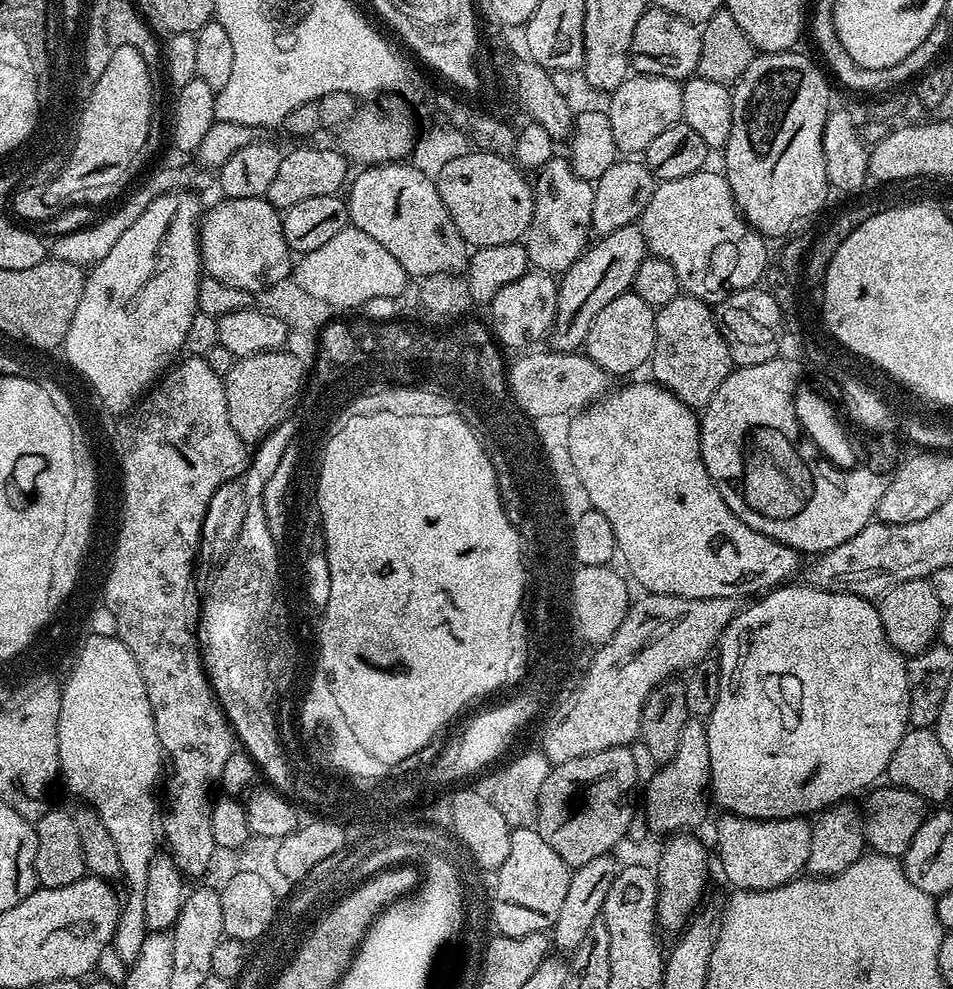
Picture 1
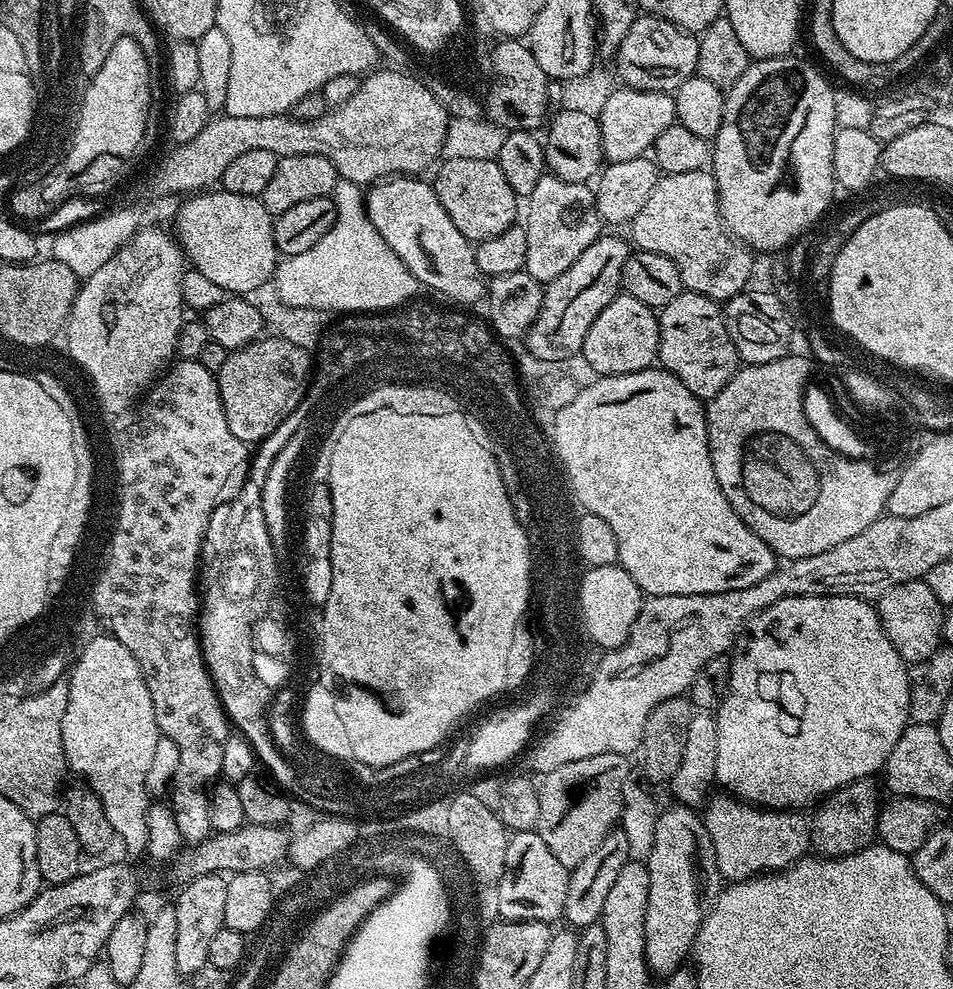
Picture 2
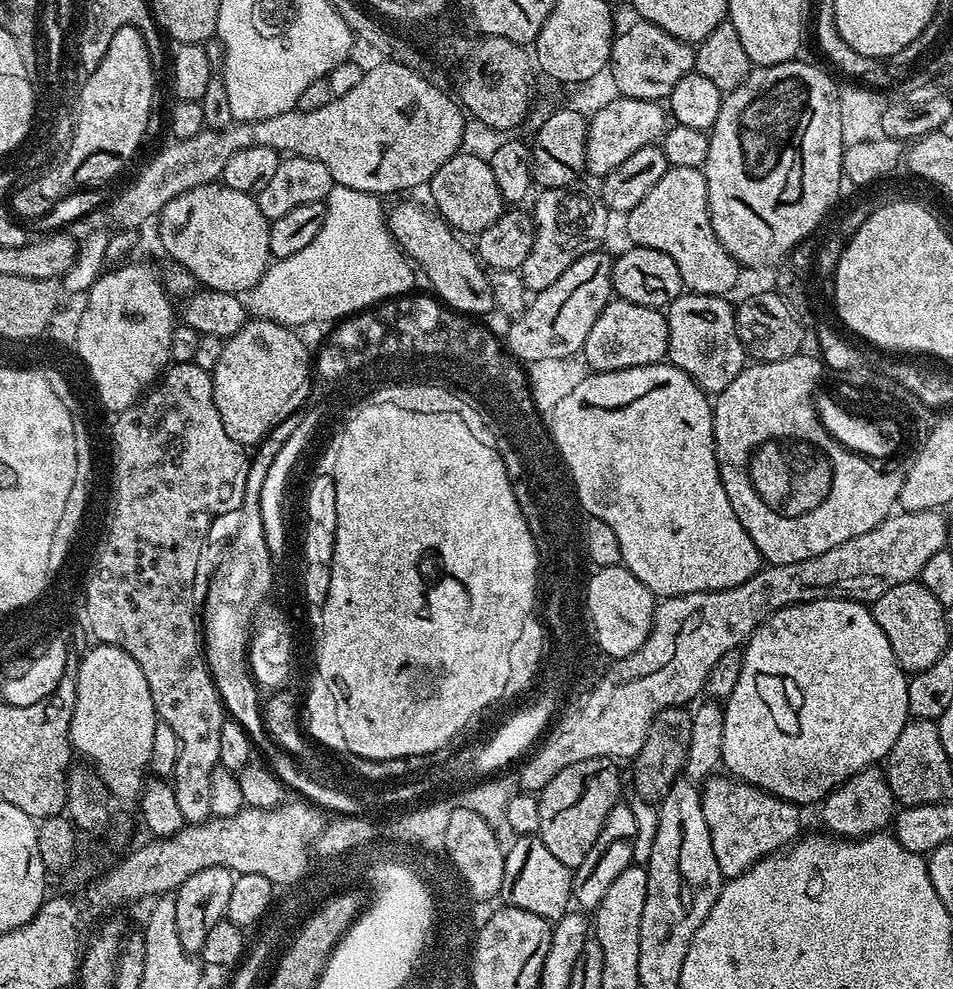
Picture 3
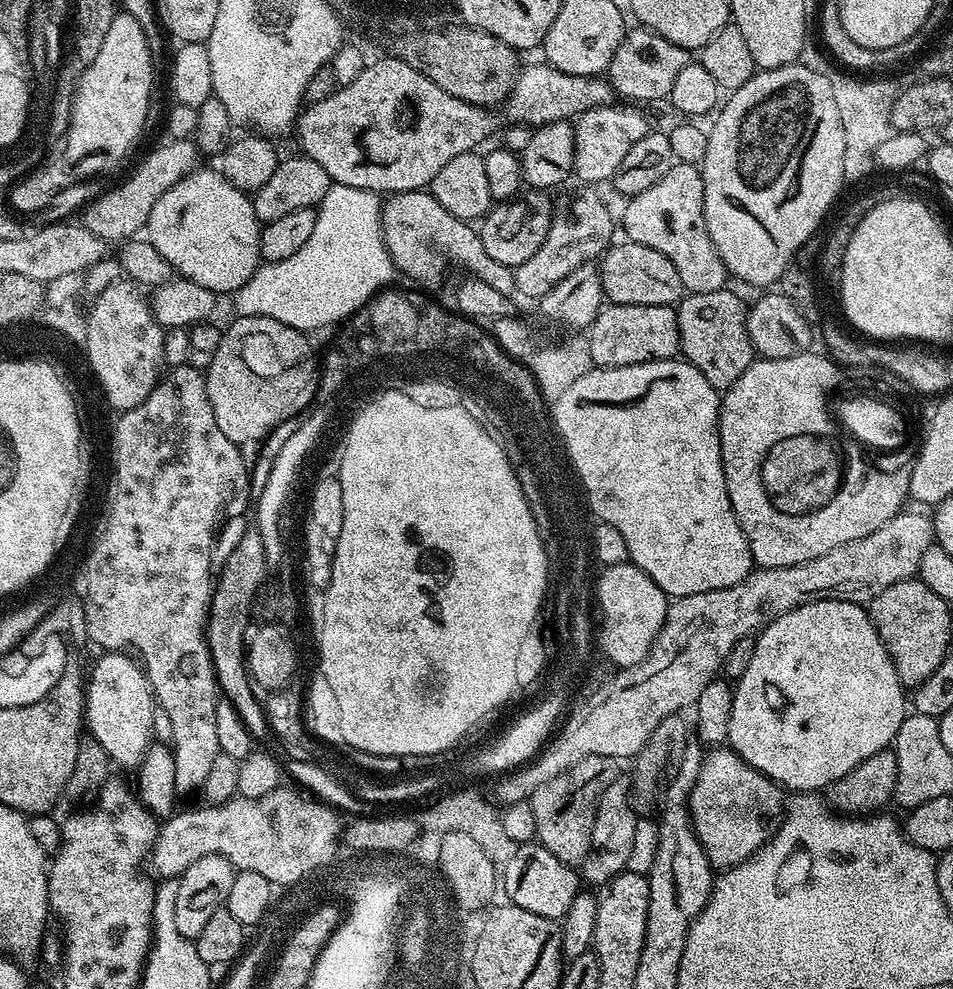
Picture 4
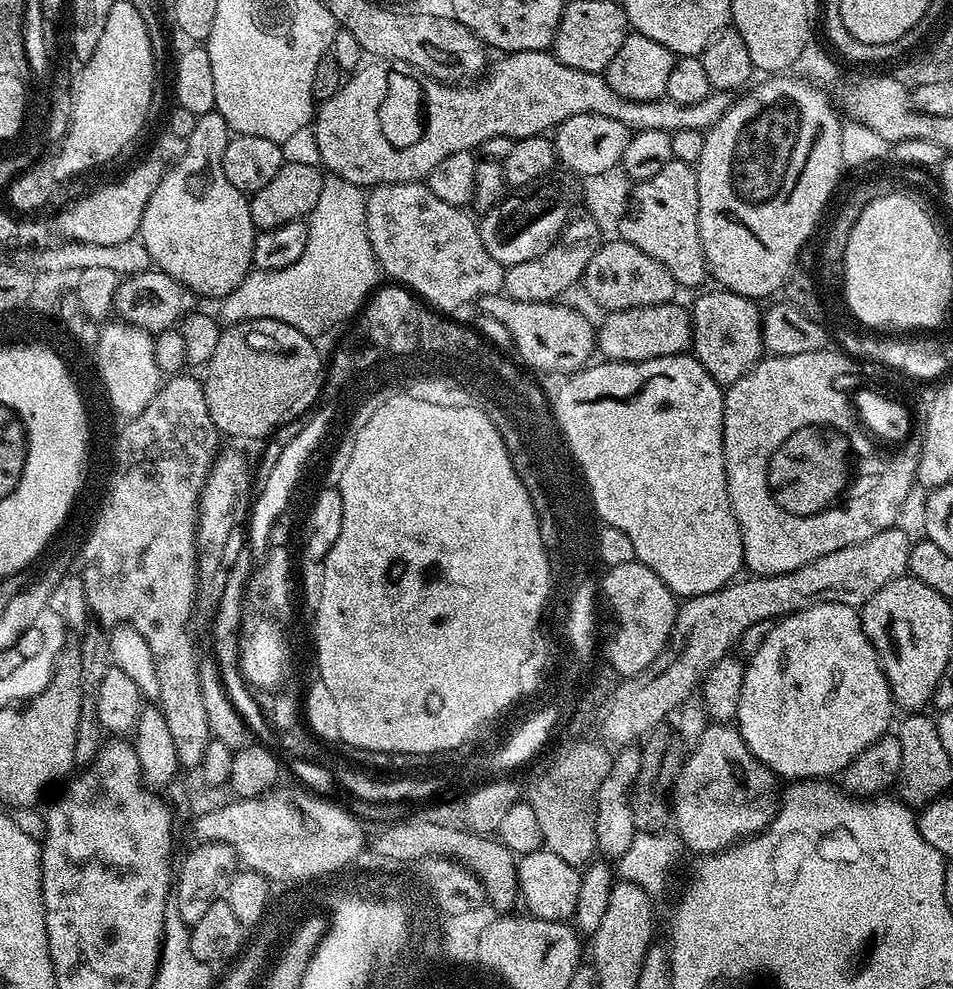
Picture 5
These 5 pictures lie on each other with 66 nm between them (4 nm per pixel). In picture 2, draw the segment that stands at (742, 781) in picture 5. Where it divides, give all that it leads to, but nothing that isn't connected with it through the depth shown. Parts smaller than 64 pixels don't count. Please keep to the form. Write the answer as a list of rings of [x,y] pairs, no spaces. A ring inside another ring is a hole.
[[[731,794],[719,795],[707,801],[702,819],[714,846],[718,870],[725,881],[748,880],[766,872],[779,872],[804,859],[812,842],[812,829],[799,811],[758,808]]]

